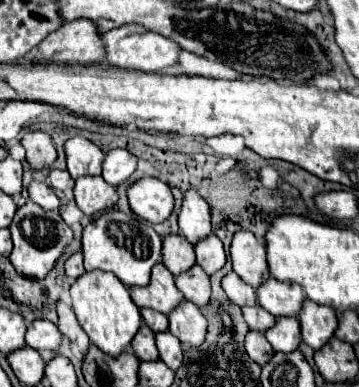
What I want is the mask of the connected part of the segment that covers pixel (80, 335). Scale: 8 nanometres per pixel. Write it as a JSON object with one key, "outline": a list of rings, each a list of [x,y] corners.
{"outline":[[[59,302],[57,304],[57,314],[59,314],[59,330],[63,332],[63,336],[67,336],[71,342],[75,342],[79,346],[79,350],[85,354],[87,348],[91,346],[91,340],[83,332],[83,328],[79,326],[71,306],[67,306],[65,302]]]}

